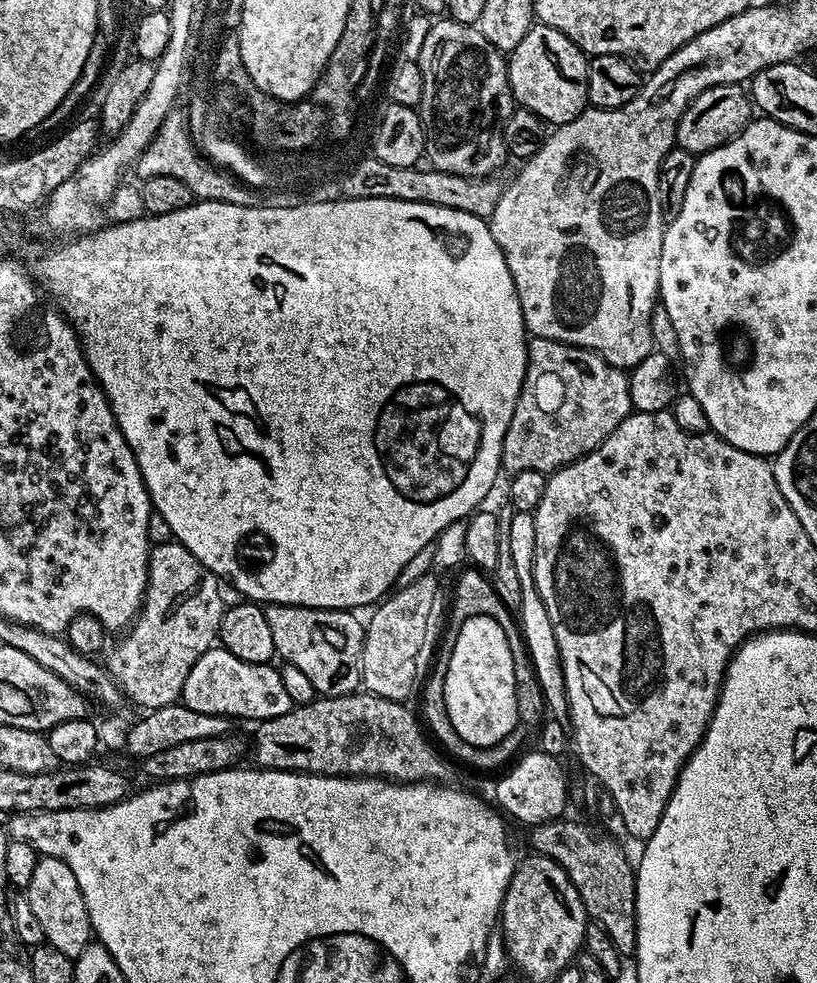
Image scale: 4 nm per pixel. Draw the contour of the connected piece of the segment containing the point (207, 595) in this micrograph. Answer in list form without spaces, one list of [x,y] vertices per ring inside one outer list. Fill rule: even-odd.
[[[175,542],[158,544],[149,551],[148,589],[144,591],[144,603],[127,629],[128,637],[112,653],[107,653],[106,667],[127,699],[129,696],[144,710],[161,708],[181,699],[186,674],[190,674],[194,662],[198,662],[198,658],[202,658],[202,654],[217,643],[226,607],[220,587],[221,581],[210,570],[206,570],[206,566],[202,566],[194,554],[190,554],[186,546]]]

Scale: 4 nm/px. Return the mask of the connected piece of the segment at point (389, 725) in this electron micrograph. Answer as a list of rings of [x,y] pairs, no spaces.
[[[357,690],[349,696],[315,698],[309,704],[293,706],[278,718],[259,721],[250,756],[256,759],[255,767],[273,768],[275,772],[370,776],[406,784],[447,781],[448,768],[443,758],[432,749],[431,739],[424,740],[425,729],[408,706],[367,690]]]

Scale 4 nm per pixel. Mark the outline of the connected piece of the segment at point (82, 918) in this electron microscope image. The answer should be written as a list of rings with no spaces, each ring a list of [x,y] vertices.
[[[41,856],[38,866],[34,866],[34,874],[28,883],[26,895],[39,925],[42,926],[47,944],[54,946],[54,950],[62,950],[62,954],[75,958],[81,956],[89,944],[93,943],[90,914],[86,910],[78,878],[74,878],[74,870],[70,870],[66,862]]]

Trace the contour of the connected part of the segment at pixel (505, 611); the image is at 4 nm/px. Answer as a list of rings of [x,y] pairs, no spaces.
[[[468,566],[468,569],[456,580],[456,589],[452,592],[452,609],[448,612],[448,625],[442,628],[442,631],[439,633],[438,643],[428,669],[428,675],[422,684],[422,693],[424,692],[424,716],[422,712],[422,720],[426,725],[427,731],[437,741],[440,739],[462,763],[469,764],[472,768],[501,767],[500,769],[503,769],[525,747],[525,745],[523,746],[524,739],[530,735],[530,729],[524,724],[516,724],[514,730],[510,730],[510,734],[506,734],[506,738],[502,738],[502,742],[498,742],[489,748],[476,748],[473,744],[467,744],[454,730],[454,726],[448,717],[446,702],[444,701],[444,675],[450,666],[452,640],[458,638],[460,624],[466,622],[470,616],[492,616],[494,622],[498,622],[502,626],[502,630],[506,634],[506,642],[510,642],[510,650],[512,651],[514,666],[517,670],[526,670],[531,667],[531,660],[528,657],[528,651],[524,645],[524,636],[520,633],[517,617],[505,606],[502,598],[498,598],[496,588],[492,585],[491,579],[483,571]]]

